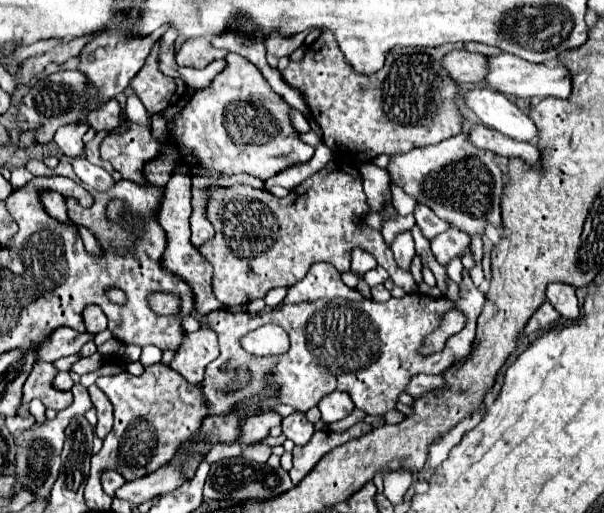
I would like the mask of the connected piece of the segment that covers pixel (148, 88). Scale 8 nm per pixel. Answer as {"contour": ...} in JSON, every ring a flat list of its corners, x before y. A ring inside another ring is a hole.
{"contour":[[159,42,153,46,151,54,147,56,145,66,137,72,137,76,131,80,131,88,137,92,141,102,149,112,159,112,161,108,167,108,171,104,167,102,179,102,187,94,187,86,181,78,165,76,159,70]]}

